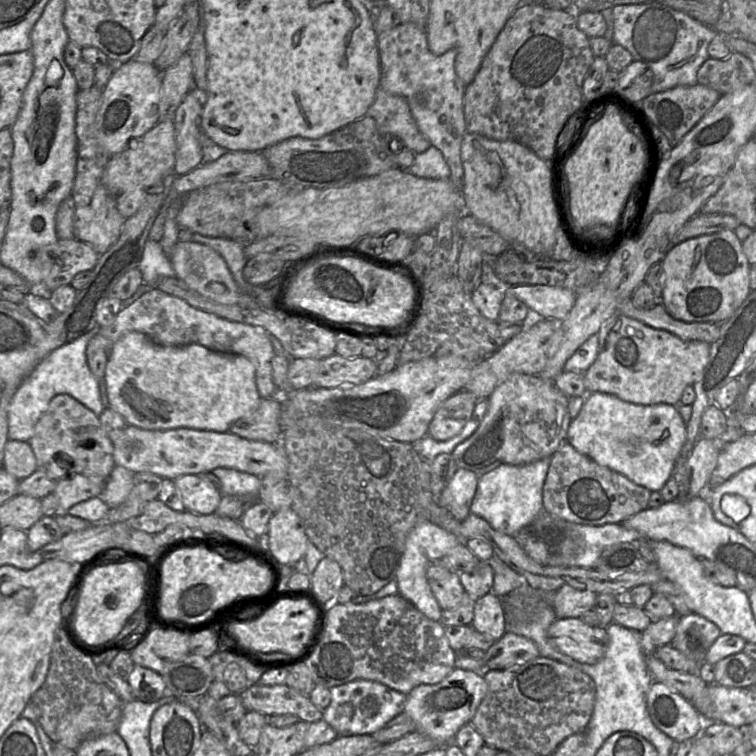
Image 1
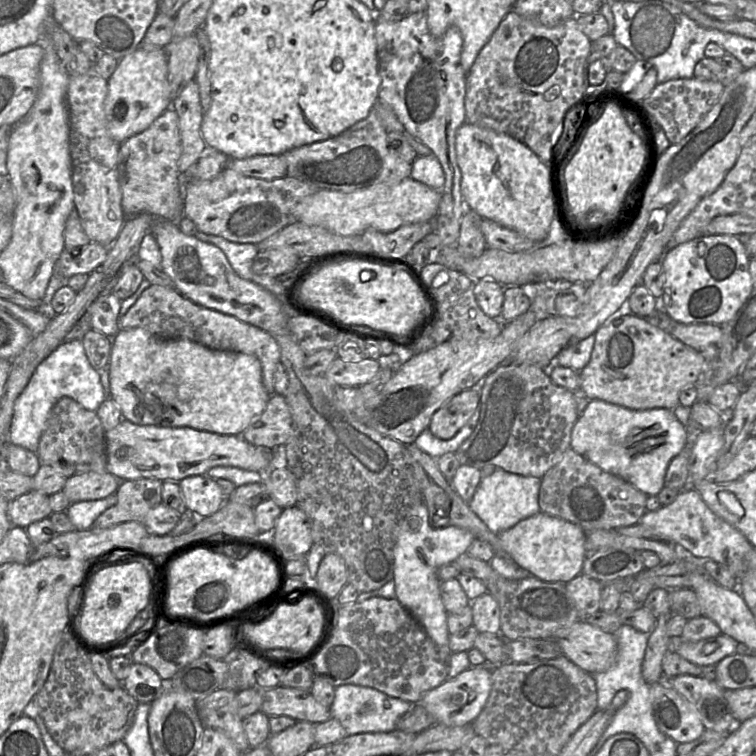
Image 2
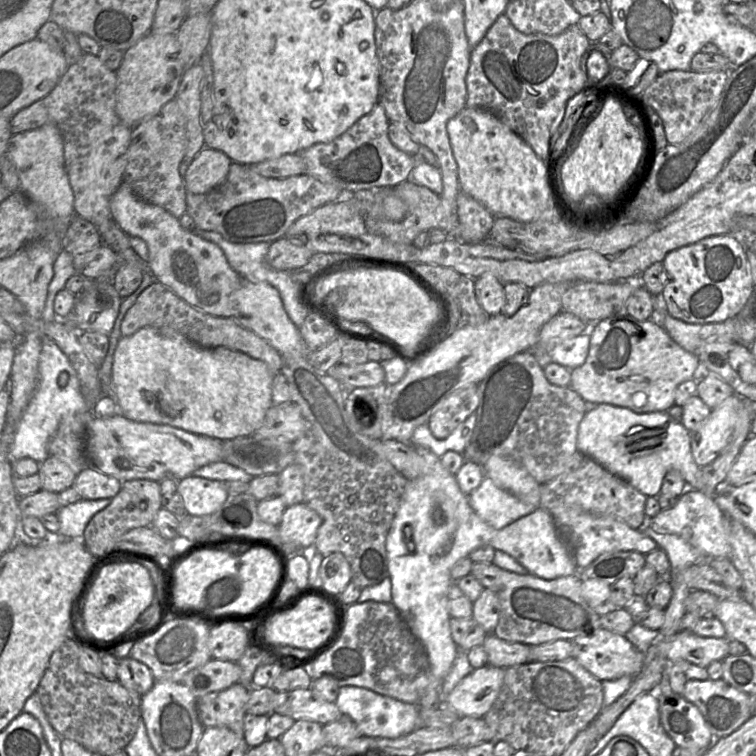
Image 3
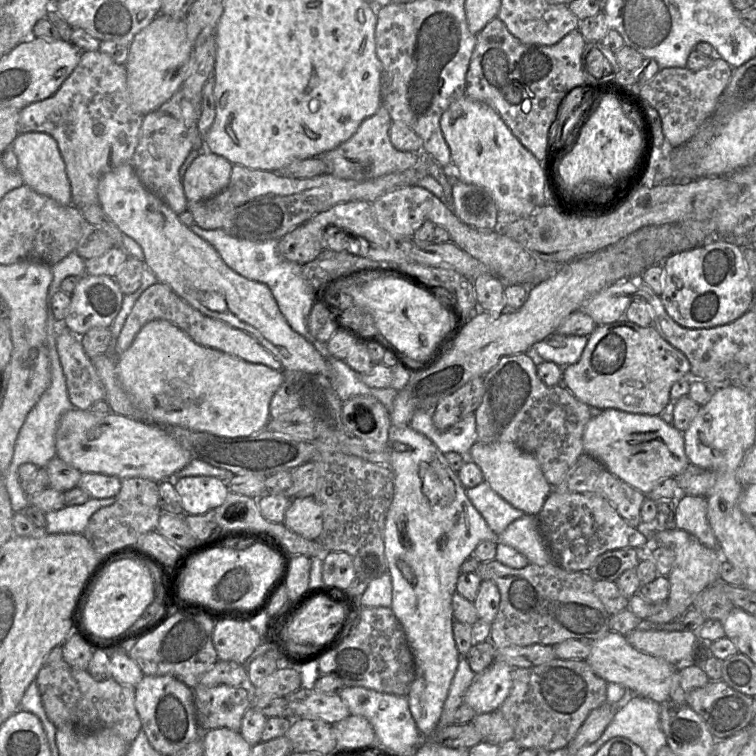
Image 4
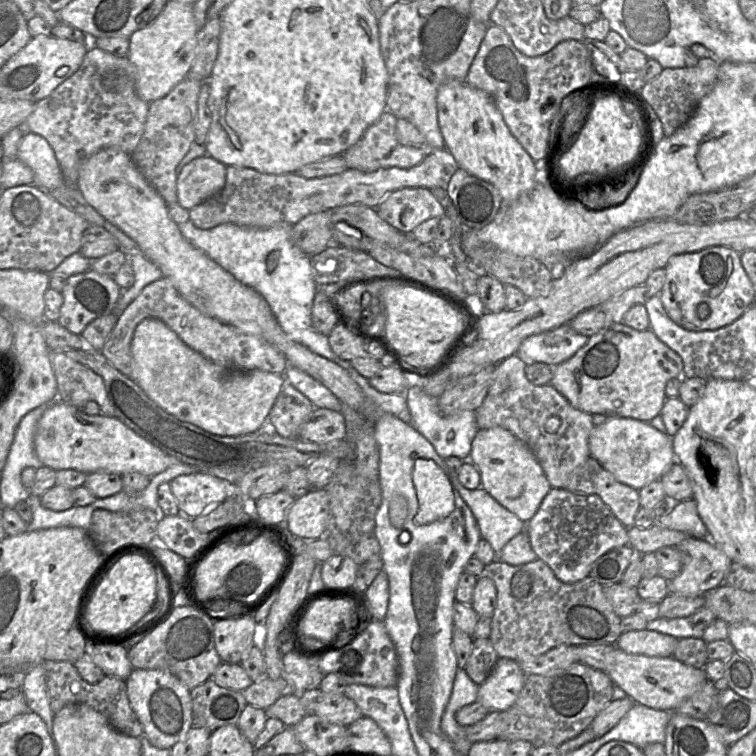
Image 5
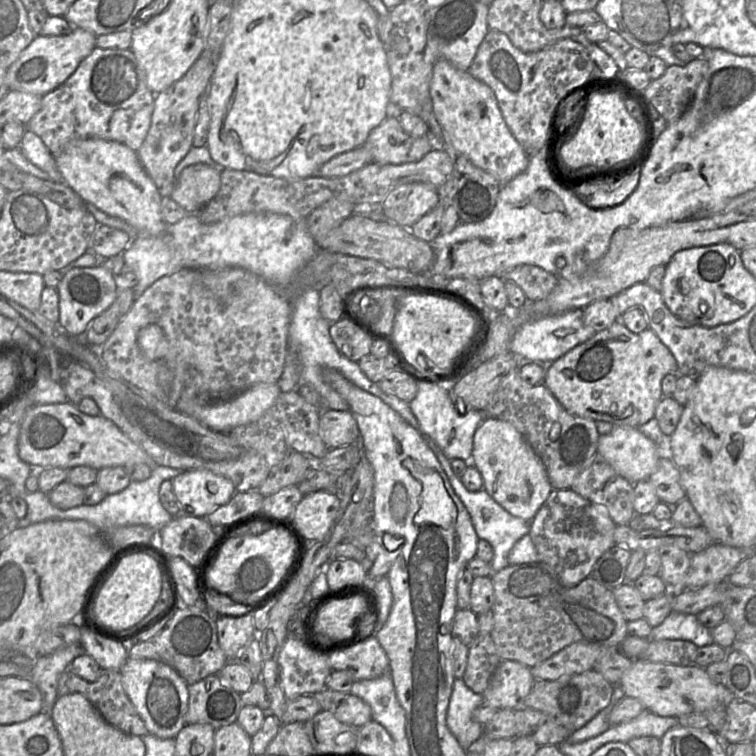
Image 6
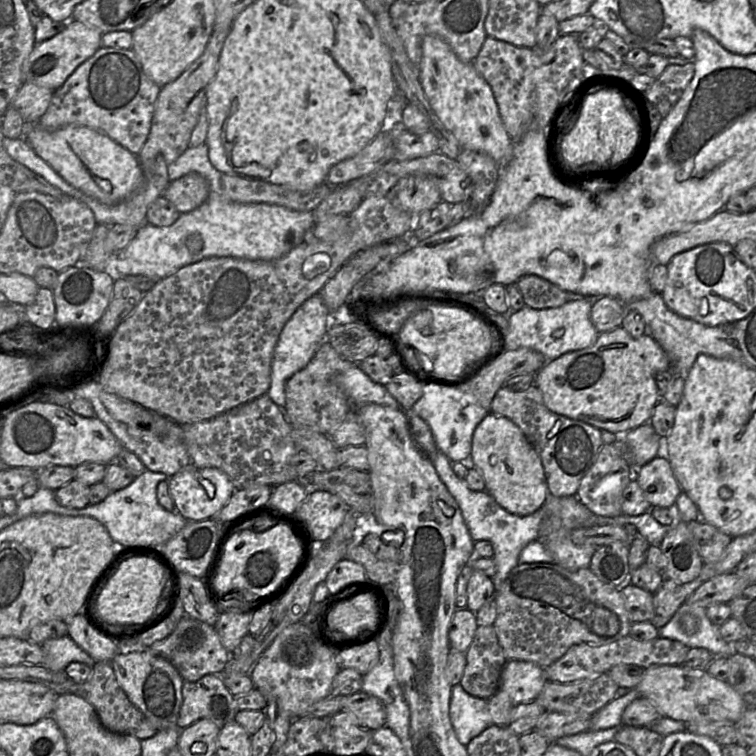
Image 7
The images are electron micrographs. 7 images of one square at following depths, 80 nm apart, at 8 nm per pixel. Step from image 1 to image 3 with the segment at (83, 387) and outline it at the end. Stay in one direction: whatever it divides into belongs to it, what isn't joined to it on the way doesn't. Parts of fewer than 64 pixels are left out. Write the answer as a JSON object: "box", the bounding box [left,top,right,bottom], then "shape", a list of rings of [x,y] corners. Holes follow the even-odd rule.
{"box":[10,338,92,467],"shape":[[[43,338],[38,363],[38,386],[15,431],[10,448],[11,467],[12,462],[16,462],[22,458],[31,458],[38,463],[43,463],[50,456],[48,443],[51,436],[58,429],[61,421],[69,415],[91,413],[91,411],[92,406],[87,404],[81,393],[77,373],[68,357],[51,338]],[[63,372],[68,373],[69,378],[66,385],[60,387],[58,377]]]}

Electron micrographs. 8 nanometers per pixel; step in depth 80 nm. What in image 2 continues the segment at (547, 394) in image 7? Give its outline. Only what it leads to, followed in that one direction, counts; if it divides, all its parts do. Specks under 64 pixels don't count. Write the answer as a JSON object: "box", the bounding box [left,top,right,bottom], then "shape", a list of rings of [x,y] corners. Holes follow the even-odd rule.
{"box":[579,308,706,410],"shape":[[[626,308],[611,315],[594,336],[591,359],[579,372],[580,393],[589,400],[600,399],[632,410],[673,410],[679,405],[681,391],[695,385],[706,364],[698,351]]]}

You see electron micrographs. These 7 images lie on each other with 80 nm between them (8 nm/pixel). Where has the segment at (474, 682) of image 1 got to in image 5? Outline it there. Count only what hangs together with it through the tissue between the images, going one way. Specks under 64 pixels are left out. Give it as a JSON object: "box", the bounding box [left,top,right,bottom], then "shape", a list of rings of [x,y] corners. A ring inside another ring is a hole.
{"box":[477,658,526,712],"shape":[[[498,658],[487,679],[478,686],[477,702],[490,712],[502,712],[514,706],[526,674],[512,659]]]}

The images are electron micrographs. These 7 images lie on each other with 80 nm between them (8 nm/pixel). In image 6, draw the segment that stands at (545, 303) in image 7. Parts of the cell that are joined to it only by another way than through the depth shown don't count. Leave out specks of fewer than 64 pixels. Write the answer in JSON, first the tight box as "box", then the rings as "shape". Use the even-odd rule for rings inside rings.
{"box":[500,265,558,302],"shape":[[[519,265],[500,278],[515,283],[525,294],[528,302],[545,299],[557,286],[558,278],[533,265]]]}

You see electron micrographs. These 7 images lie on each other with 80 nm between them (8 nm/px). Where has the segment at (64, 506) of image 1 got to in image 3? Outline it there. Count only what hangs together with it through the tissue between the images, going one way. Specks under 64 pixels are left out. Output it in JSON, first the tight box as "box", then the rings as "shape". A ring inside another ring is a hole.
{"box":[71,466,122,499],"shape":[[[93,466],[86,467],[77,474],[71,487],[81,495],[82,499],[112,499],[117,495],[122,481],[106,475]]]}

